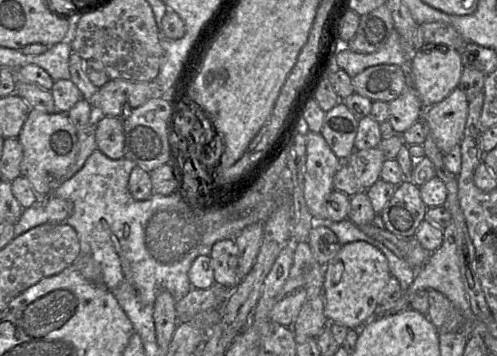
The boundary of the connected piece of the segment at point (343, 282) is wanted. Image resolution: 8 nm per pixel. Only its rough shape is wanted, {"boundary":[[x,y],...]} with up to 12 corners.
{"boundary":[[365,241],[325,266],[324,315],[361,329],[379,310],[387,258]]}

